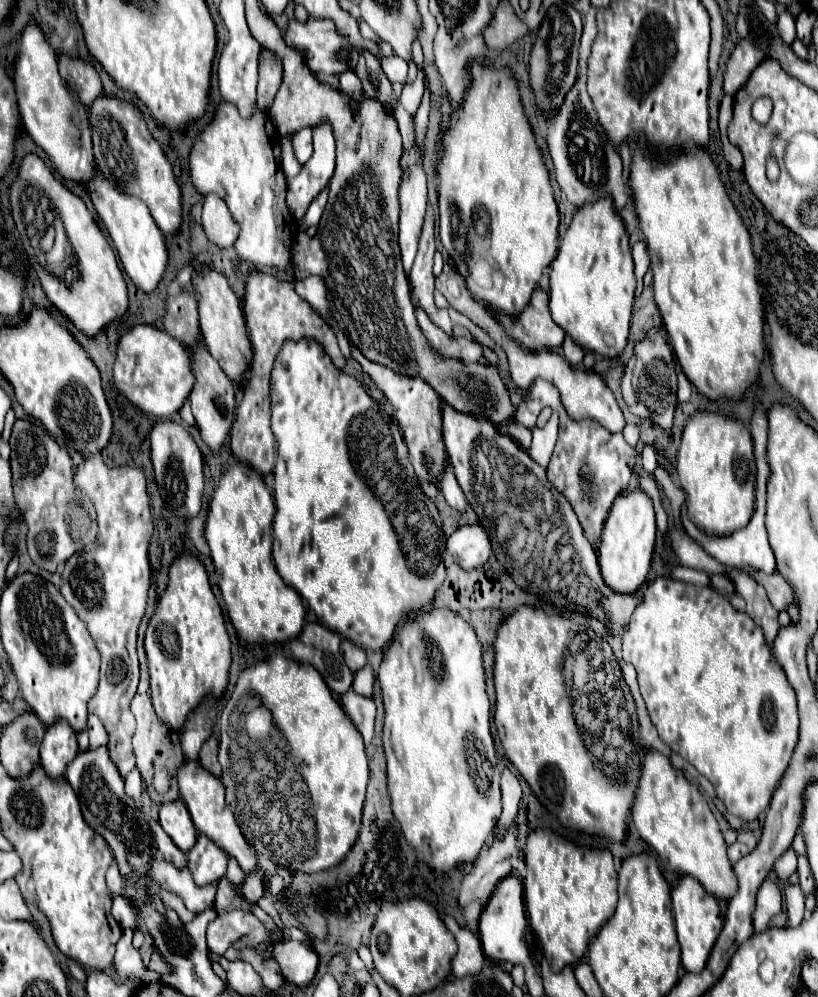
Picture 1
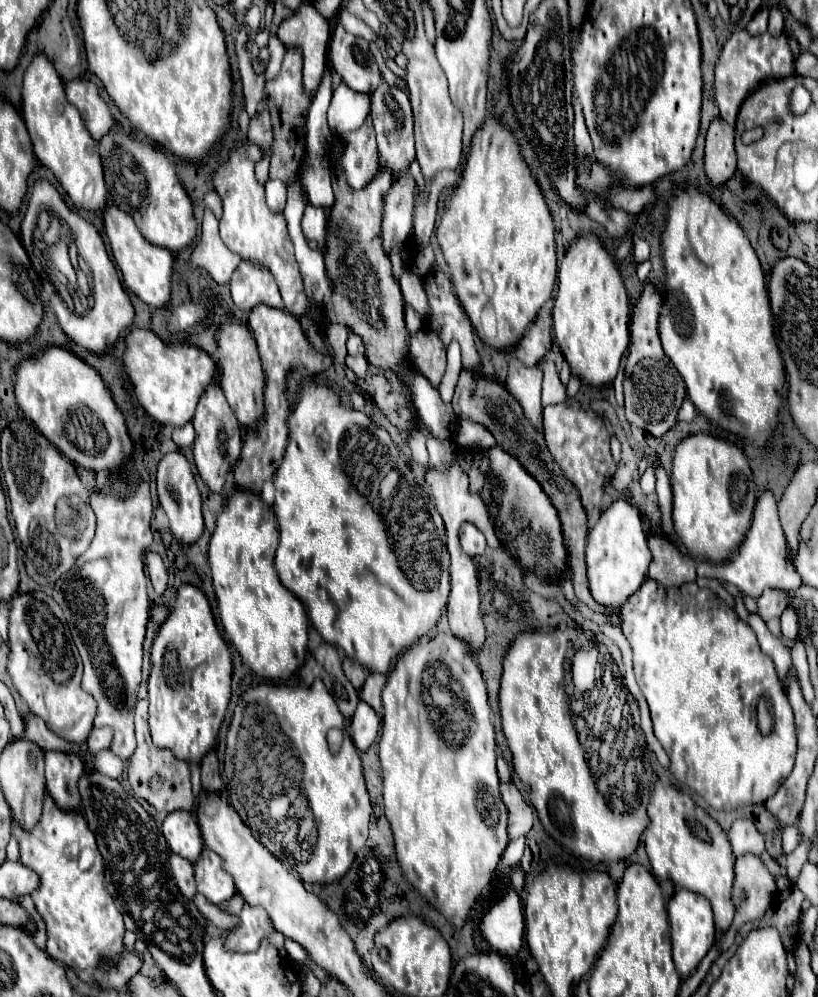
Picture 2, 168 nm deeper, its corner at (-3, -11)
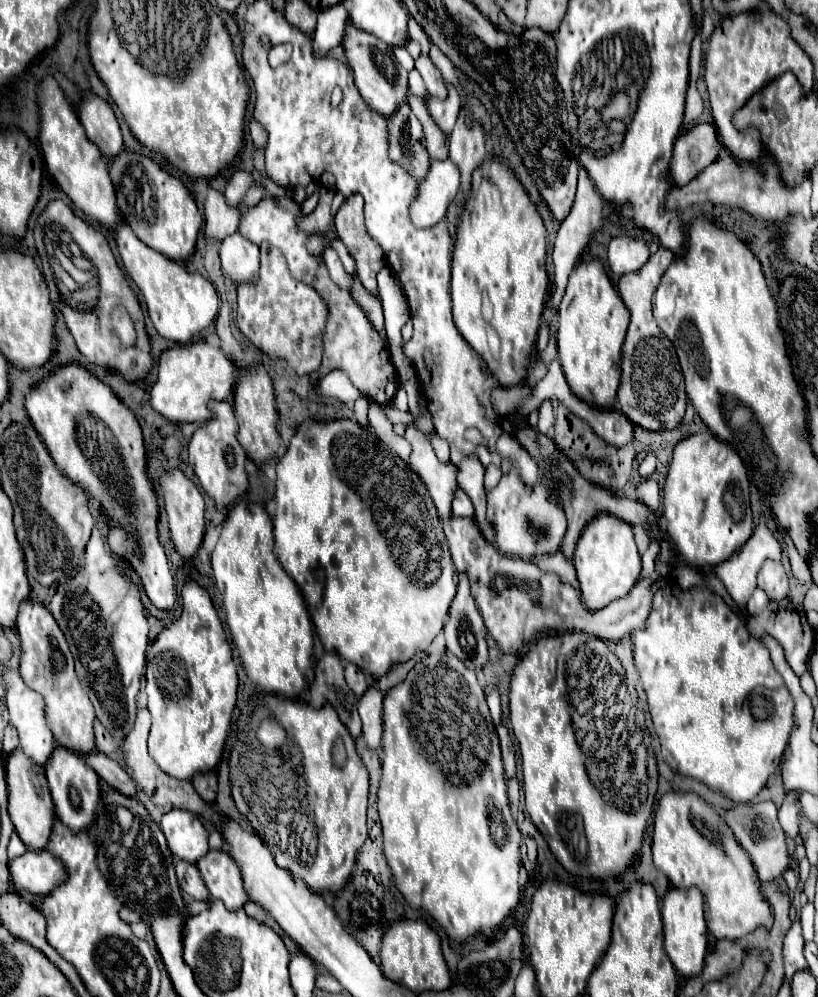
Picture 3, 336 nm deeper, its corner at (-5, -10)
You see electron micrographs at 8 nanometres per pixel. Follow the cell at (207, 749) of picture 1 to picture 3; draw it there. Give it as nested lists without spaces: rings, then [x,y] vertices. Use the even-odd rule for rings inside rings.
[[[216,772],[196,774],[196,776],[192,778],[192,786],[194,786],[196,794],[198,794],[204,802],[212,804],[212,802],[214,802],[214,798],[216,798],[216,788],[218,788],[218,782],[216,782]]]

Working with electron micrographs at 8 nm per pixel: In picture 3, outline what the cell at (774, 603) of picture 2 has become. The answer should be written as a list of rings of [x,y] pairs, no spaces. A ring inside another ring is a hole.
[[[766,560],[758,570],[758,586],[774,600],[780,600],[788,594],[788,576],[780,562]]]

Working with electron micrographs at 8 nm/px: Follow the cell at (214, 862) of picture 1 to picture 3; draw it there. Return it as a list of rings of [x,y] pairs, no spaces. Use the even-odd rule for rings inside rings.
[[[210,850],[196,866],[210,890],[210,896],[222,900],[228,910],[238,910],[250,900],[244,888],[242,872],[226,850]]]

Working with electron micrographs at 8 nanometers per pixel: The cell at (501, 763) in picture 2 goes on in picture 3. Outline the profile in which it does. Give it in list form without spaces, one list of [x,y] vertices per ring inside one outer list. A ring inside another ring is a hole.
[[[493,689],[486,696],[486,699],[493,722],[495,725],[498,725],[501,721],[502,710],[501,710],[500,696],[497,689]]]

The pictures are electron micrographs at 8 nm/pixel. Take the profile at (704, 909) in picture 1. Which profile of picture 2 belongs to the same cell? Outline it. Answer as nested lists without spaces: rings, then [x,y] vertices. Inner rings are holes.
[[[676,889],[674,897],[668,903],[668,917],[670,917],[670,935],[672,935],[672,955],[676,969],[680,977],[690,977],[702,957],[710,951],[710,947],[716,941],[716,925],[714,925],[714,915],[710,901],[704,895],[698,895],[694,891],[686,889]]]

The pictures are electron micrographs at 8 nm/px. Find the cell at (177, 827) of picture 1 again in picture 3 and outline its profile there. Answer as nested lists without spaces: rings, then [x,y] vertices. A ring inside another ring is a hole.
[[[172,808],[162,816],[160,828],[170,852],[180,860],[196,864],[208,852],[208,830],[190,810]]]

